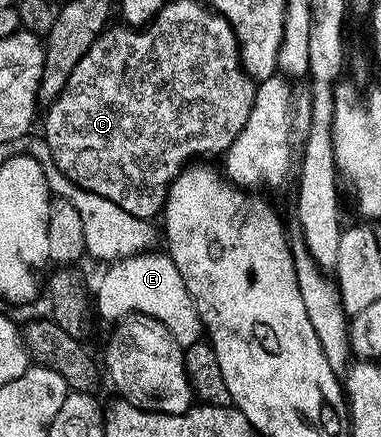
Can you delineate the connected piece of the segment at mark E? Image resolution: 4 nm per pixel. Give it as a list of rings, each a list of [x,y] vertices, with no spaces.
[[[140,253],[110,263],[97,286],[97,296],[93,298],[95,310],[109,319],[109,322],[119,321],[128,314],[148,315],[165,324],[179,346],[186,348],[200,341],[202,322],[185,288],[184,278],[170,255],[155,253]]]

